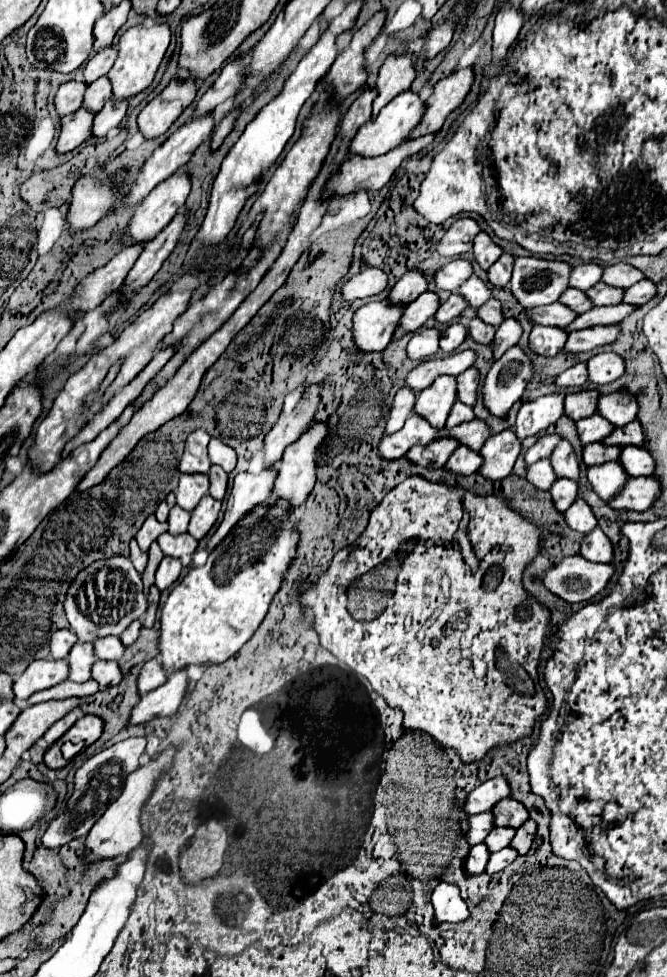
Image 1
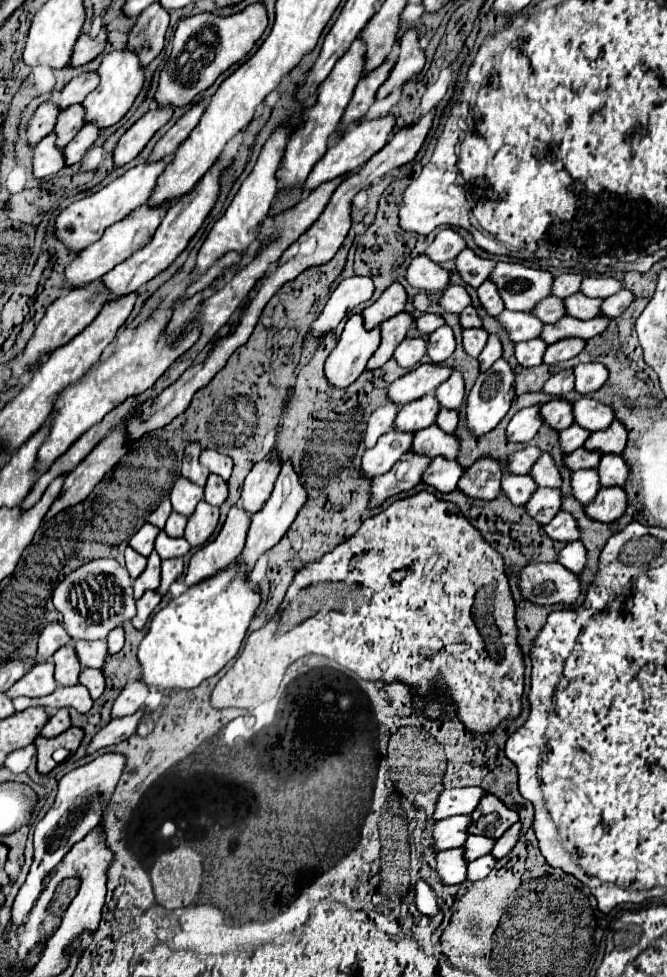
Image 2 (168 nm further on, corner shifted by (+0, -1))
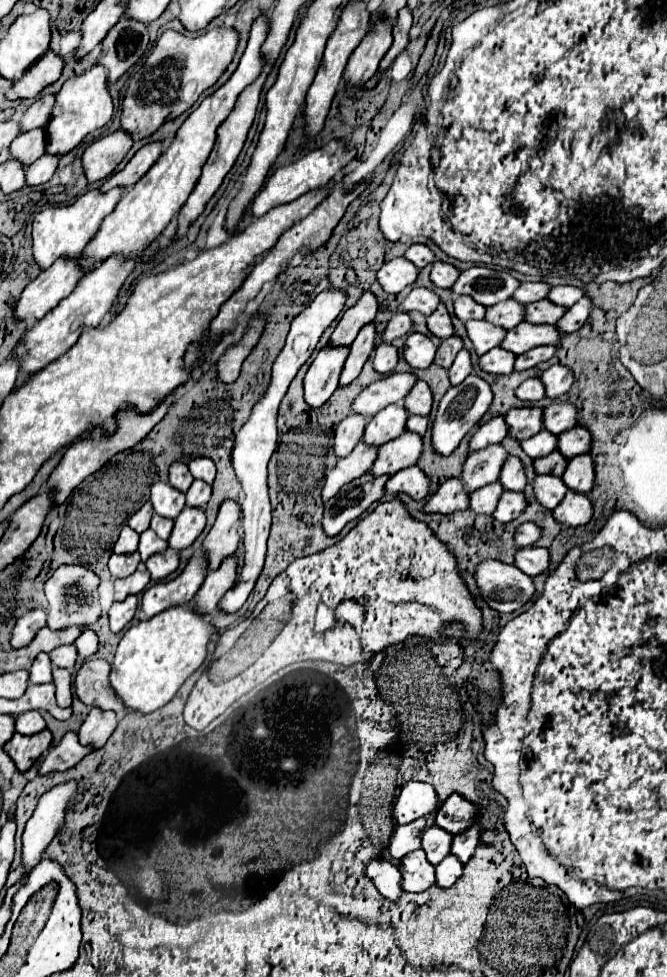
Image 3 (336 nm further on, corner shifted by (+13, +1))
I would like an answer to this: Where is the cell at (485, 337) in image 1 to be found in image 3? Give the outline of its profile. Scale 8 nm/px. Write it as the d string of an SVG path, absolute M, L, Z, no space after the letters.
M452 335L452 337L444 339L442 345L440 345L438 351L436 351L436 359L434 359L434 363L436 363L436 365L442 365L442 367L448 369L448 367L452 365L452 361L454 361L456 353L458 353L462 347L464 347L464 341L462 341L458 335Z

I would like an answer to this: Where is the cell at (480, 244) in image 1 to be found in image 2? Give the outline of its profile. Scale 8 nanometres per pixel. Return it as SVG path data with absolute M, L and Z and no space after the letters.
M463 249L463 251L457 255L455 265L457 265L457 273L461 275L463 283L477 289L477 287L489 277L491 269L495 267L495 261L491 261L491 259L481 259L481 257L477 257L471 249Z

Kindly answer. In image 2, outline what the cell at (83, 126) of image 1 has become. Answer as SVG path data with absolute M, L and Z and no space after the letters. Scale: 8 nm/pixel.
M53 133L39 141L33 149L33 177L47 179L63 169L63 149L55 147Z

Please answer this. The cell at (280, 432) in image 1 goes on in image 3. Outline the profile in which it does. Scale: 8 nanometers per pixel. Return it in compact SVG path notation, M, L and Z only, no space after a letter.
M226 499L220 507L214 527L210 529L208 537L202 543L202 551L206 551L206 555L208 555L210 569L216 569L224 557L234 553L234 549L240 541L240 535L238 535L240 523L242 523L240 503Z

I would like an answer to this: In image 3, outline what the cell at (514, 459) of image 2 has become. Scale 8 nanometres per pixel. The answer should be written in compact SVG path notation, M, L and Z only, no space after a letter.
M488 445L486 449L474 451L466 459L464 473L460 475L460 479L464 481L464 487L472 493L488 483L498 481L506 459L508 459L508 453L502 445Z

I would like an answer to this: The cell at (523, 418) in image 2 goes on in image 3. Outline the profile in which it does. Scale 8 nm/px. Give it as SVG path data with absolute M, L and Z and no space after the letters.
M494 417L488 423L480 425L480 429L474 433L474 437L470 441L470 451L484 449L492 443L502 443L502 439L506 435L508 435L508 423L504 421L504 417Z

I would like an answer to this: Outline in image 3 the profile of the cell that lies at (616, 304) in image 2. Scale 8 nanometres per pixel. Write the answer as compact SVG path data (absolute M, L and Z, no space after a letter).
M582 297L576 305L572 305L572 307L564 313L564 317L556 323L556 327L558 327L560 333L564 333L564 335L574 333L574 331L578 331L578 329L586 323L586 319L590 317L592 309L594 309L592 299L590 299L590 297Z

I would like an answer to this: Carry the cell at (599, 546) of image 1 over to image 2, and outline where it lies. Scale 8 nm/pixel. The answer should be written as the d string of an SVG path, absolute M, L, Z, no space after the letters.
M571 541L567 543L559 553L557 553L557 563L561 563L567 571L573 571L573 573L579 573L583 567L585 567L585 561L587 561L587 551L583 547L581 541Z

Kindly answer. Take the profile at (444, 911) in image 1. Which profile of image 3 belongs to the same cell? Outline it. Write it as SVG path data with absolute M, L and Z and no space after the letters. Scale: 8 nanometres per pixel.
M386 859L378 861L370 861L368 869L366 869L366 875L374 881L376 889L390 901L398 901L404 893L402 889L402 875L400 875L400 869L396 869L394 865L390 865Z

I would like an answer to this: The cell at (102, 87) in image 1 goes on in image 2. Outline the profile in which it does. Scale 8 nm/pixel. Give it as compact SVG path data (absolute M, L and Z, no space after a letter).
M73 105L73 107L69 107L69 109L59 113L55 129L53 129L53 133L57 137L55 139L55 147L63 149L79 133L79 129L83 127L81 125L83 123L83 115L85 115L85 109L81 105Z

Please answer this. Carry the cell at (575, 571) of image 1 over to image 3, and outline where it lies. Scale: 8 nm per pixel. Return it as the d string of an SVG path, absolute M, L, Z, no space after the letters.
M496 559L482 561L476 569L476 581L482 589L482 599L500 613L512 613L524 607L536 587L534 579L516 565L506 565Z

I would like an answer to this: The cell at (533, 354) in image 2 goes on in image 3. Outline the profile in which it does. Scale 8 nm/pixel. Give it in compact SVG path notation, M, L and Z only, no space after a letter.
M502 347L490 349L488 353L484 353L480 357L482 369L488 371L488 373L496 373L496 375L512 373L514 371L514 361L516 361L516 355L508 349L502 349Z

